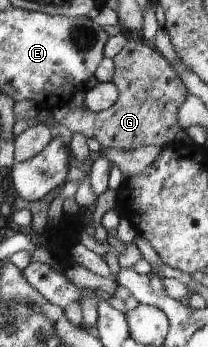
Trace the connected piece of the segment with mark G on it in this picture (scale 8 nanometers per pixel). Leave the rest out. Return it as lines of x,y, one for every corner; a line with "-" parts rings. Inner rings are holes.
129,40
125,47
116,56
113,56
112,62
115,66
112,81
117,83
118,100
113,106
99,113
93,113
86,107
70,110
61,122
59,127
61,132
68,135
80,133
87,139
95,138
103,149
134,150
146,145
163,148
171,144
177,132
181,130
177,123
179,106
189,96
183,82
179,79
178,73
173,69
173,65
157,49
153,50
151,46
137,42
137,40

